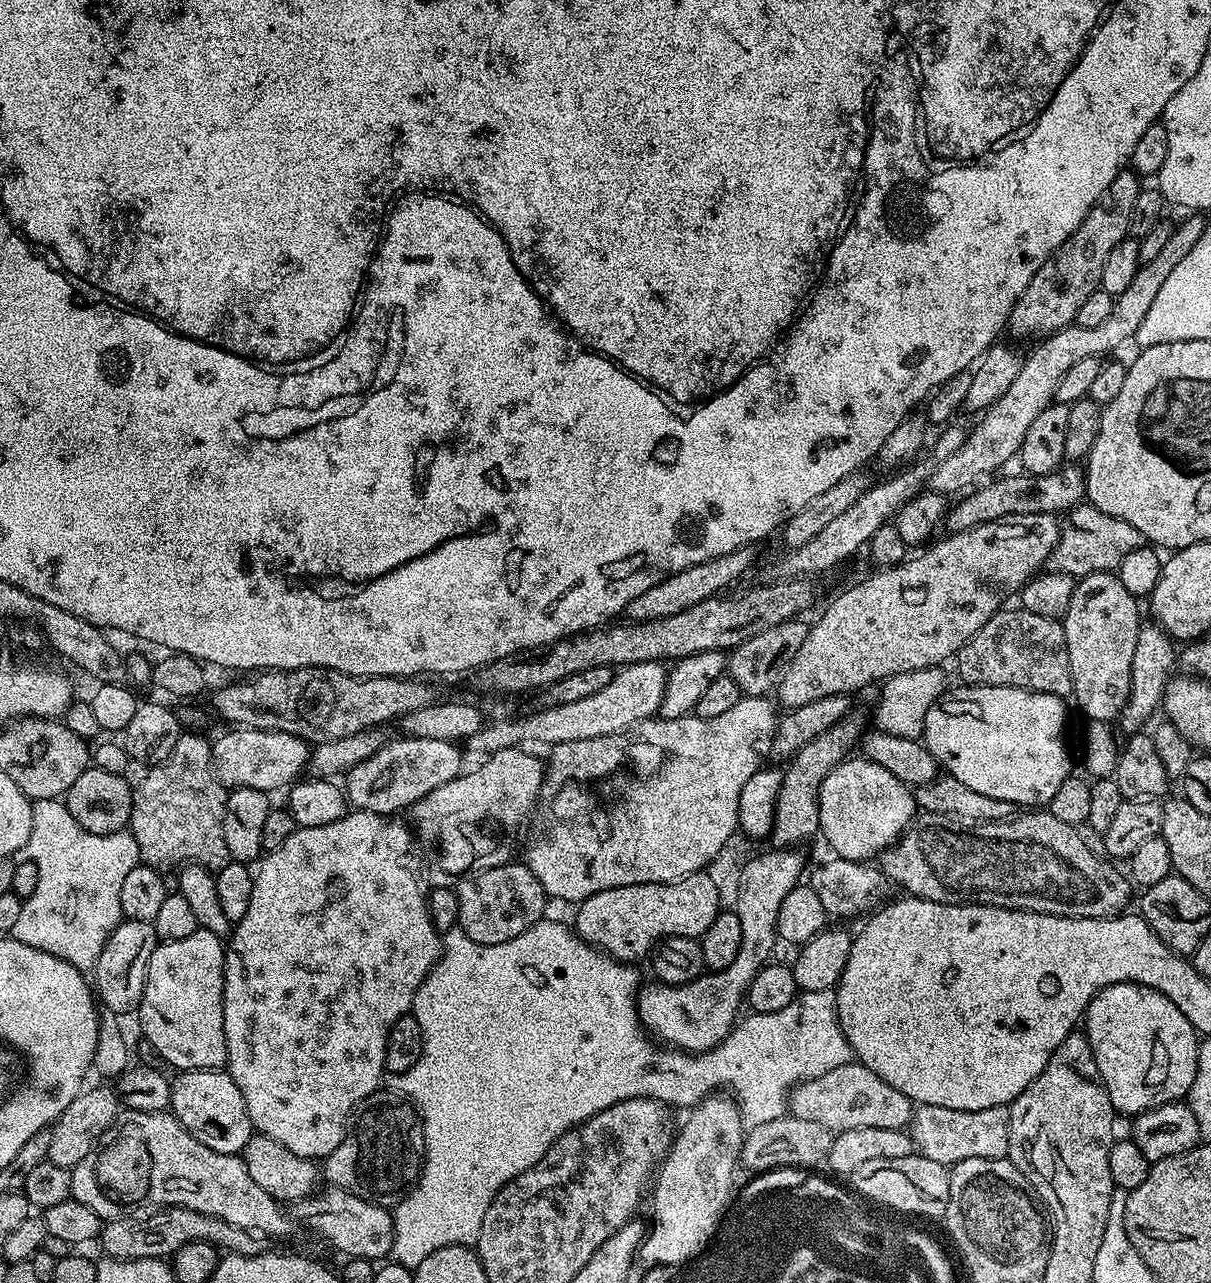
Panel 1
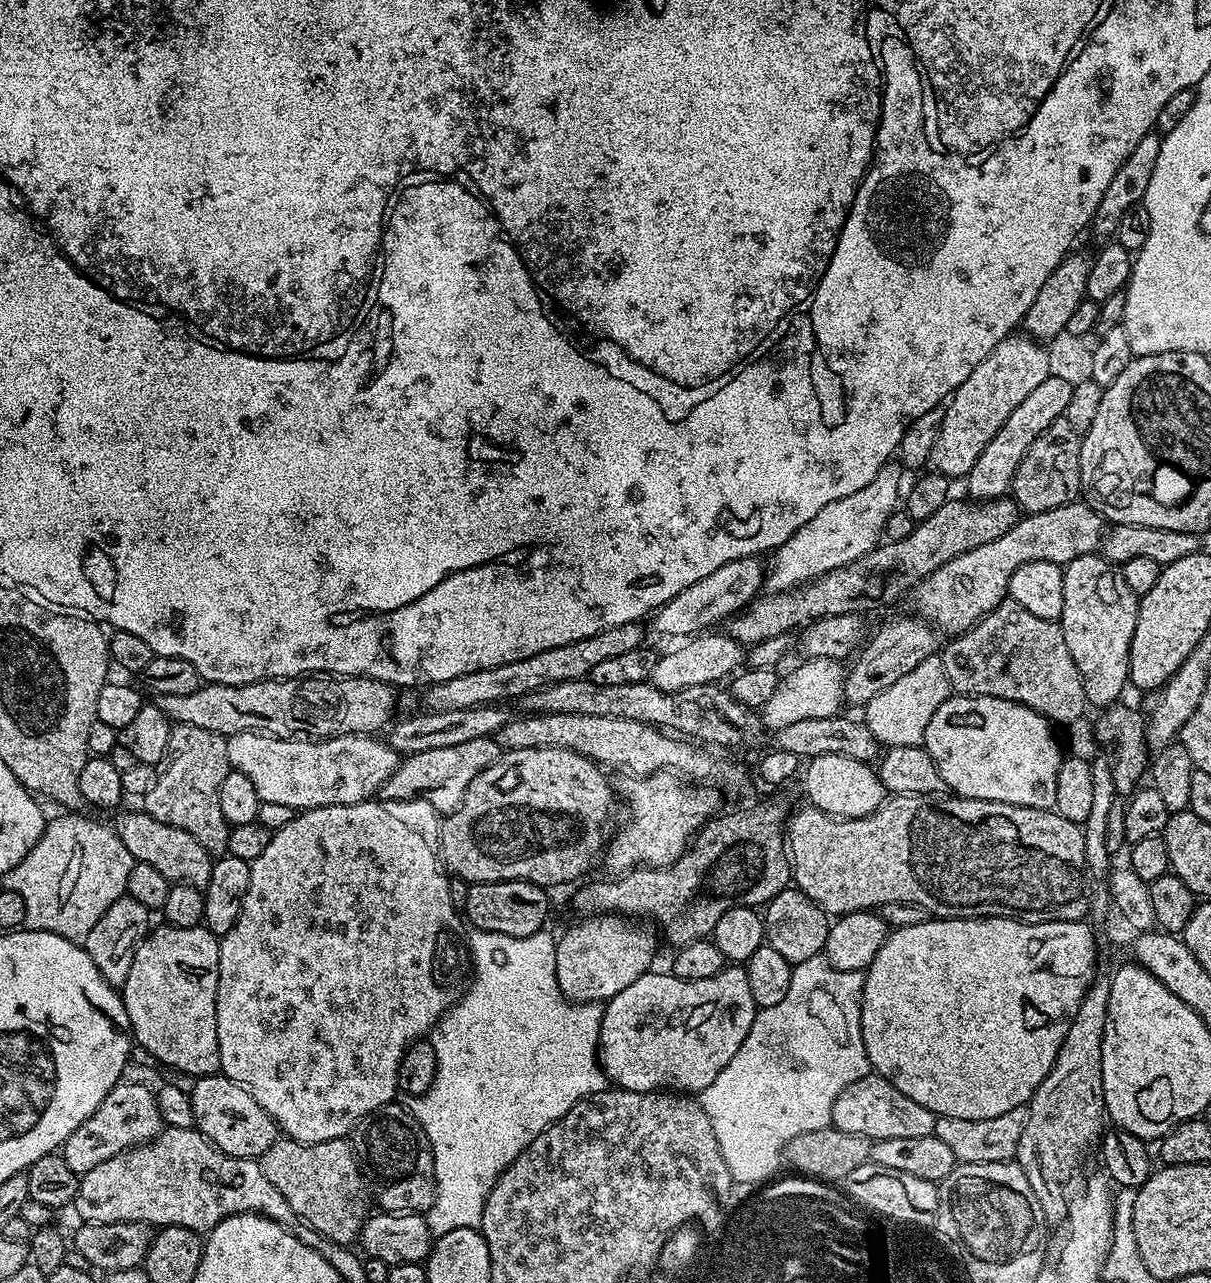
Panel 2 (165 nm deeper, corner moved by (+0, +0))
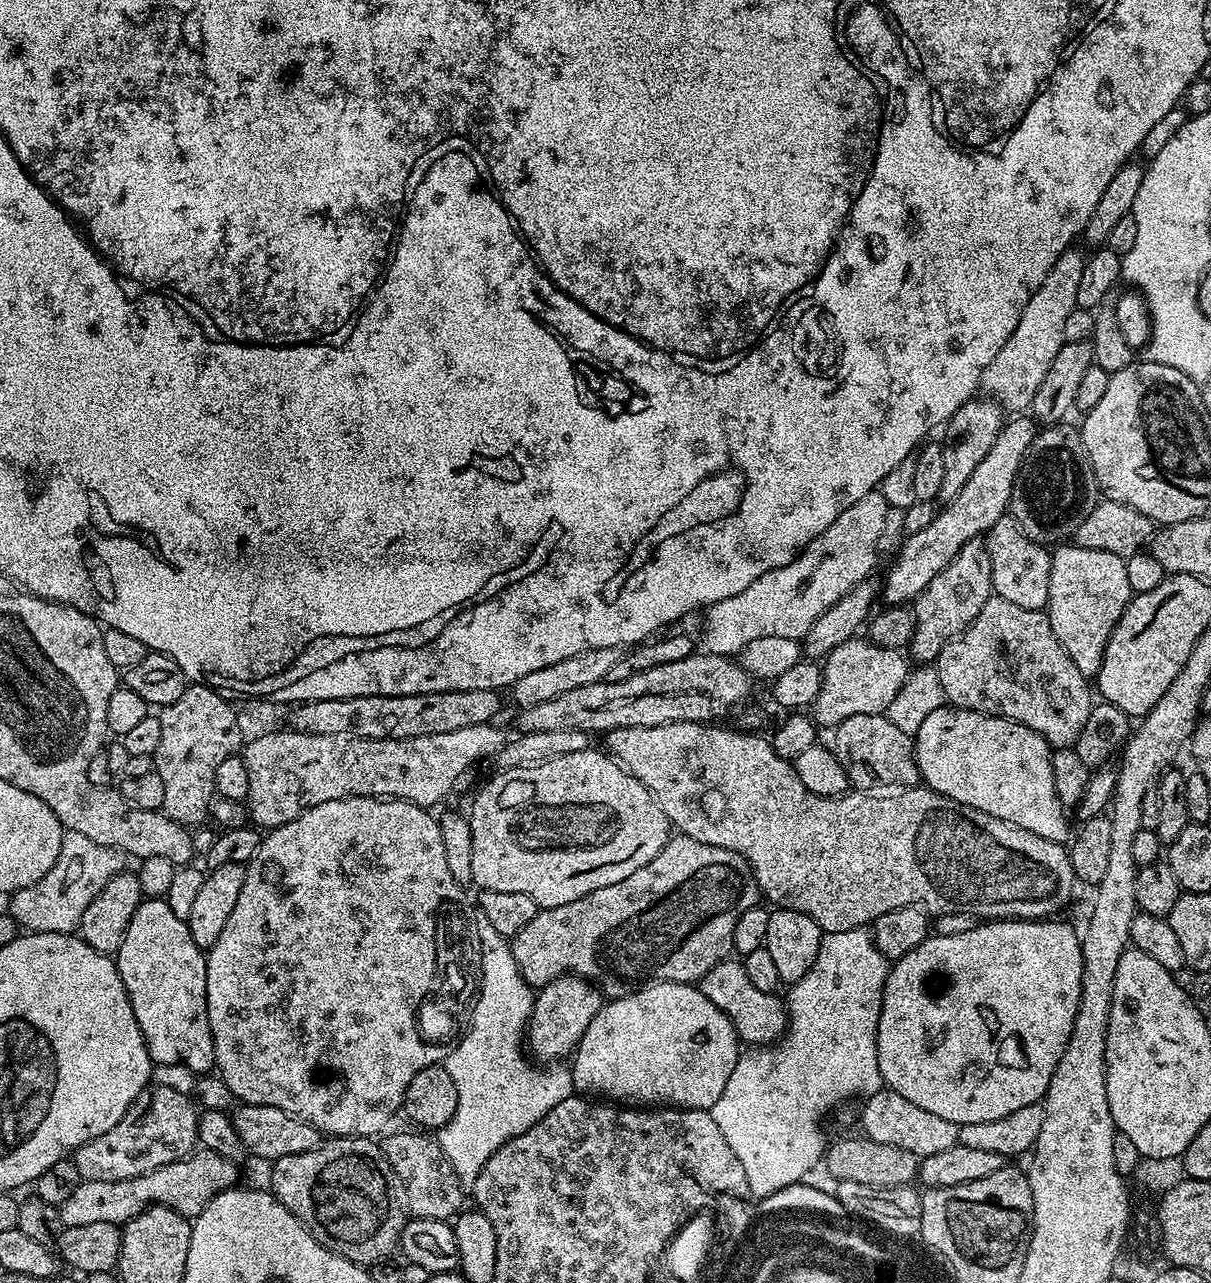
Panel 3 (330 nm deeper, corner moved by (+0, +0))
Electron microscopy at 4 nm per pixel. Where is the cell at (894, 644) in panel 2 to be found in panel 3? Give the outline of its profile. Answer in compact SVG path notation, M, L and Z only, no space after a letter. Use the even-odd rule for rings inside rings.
M980 538L966 542L953 560L941 572L934 574L934 578L930 578L930 586L926 586L926 590L919 592L911 601L912 617L916 620L910 645L911 659L920 660L916 662L935 661L946 642L962 634L962 630L978 618L978 610L986 606L993 594L987 543Z

